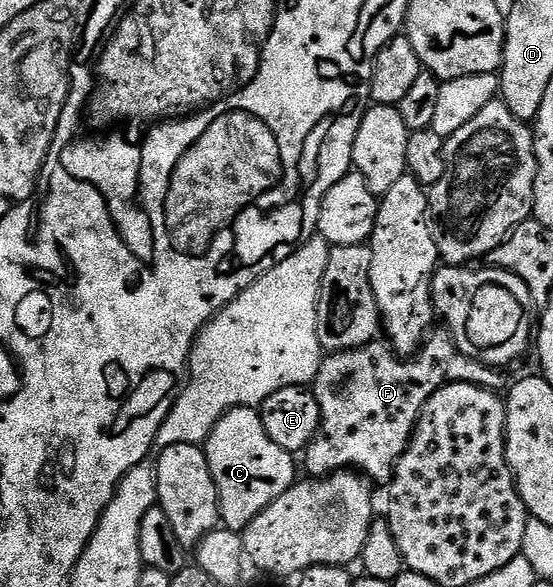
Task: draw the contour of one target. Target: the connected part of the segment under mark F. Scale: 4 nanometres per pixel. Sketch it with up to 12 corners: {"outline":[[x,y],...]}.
{"outline":[[430,333],[326,353],[311,383],[304,473],[388,484],[421,409],[449,382],[500,369]]}

